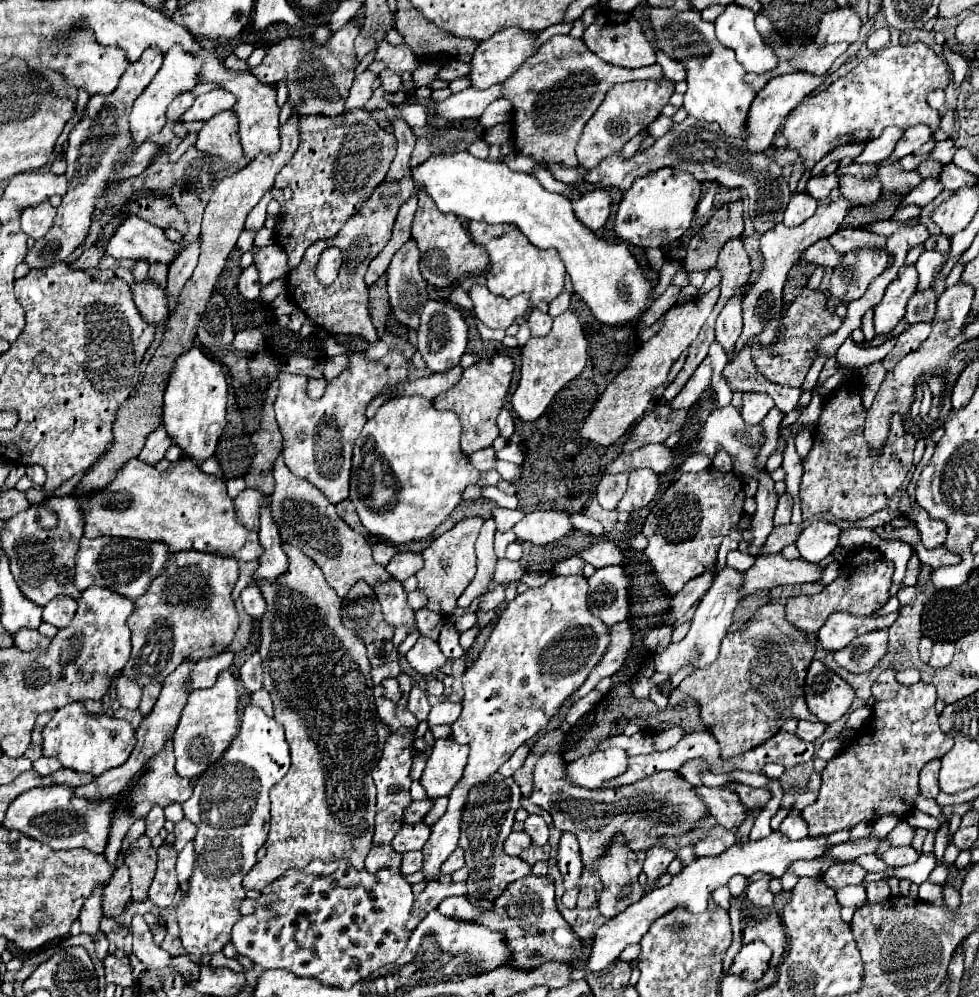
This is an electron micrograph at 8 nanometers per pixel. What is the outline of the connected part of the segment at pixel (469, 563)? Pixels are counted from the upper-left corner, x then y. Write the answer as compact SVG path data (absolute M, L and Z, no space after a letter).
M480 516L464 518L452 530L444 532L428 548L422 550L424 568L416 574L416 578L418 578L418 588L424 590L428 596L428 608L430 610L440 612L442 616L450 614L456 608L456 598L464 592L468 582L474 578L474 572L476 572L474 542L478 538L482 522L484 520Z

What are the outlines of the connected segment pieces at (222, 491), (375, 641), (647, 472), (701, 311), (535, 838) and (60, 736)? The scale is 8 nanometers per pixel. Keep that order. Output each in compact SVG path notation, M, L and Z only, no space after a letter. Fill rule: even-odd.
M132 458L116 472L108 486L92 492L76 488L72 498L76 498L84 514L86 538L126 536L138 540L160 540L168 544L170 552L202 550L240 560L262 556L258 534L236 522L234 504L226 494L226 484L218 476L204 474L190 460L180 458L172 462L166 472L158 472L154 466Z
M364 580L356 582L344 596L342 622L348 628L354 628L356 634L364 640L372 666L382 666L390 660L390 654L394 650L394 630L384 622L374 588Z
M650 468L632 470L628 478L628 490L618 504L618 510L634 512L644 508L654 498L656 490L658 490L658 474L654 470Z
M712 288L710 292L700 294L700 296L692 298L690 302L686 302L682 306L672 306L664 314L666 320L664 320L664 326L660 328L660 332L654 338L650 338L646 344L642 344L638 348L638 352L634 354L632 362L608 384L608 388L600 396L596 408L586 418L586 422L582 424L580 434L586 440L592 440L592 442L596 442L600 446L610 446L620 436L624 436L628 432L628 428L638 418L644 416L644 412L650 408L652 392L666 382L666 376L668 376L672 364L694 342L694 338L698 336L702 324L706 322L706 318L712 312L712 308L714 308L714 304L718 300L718 294L720 294L720 290L718 288Z
M536 814L528 816L524 820L524 832L528 832L532 836L532 842L538 846L548 842L548 824L544 822L542 816L536 816Z
M74 702L60 708L52 720L42 730L44 756L54 756L64 768L76 772L90 772L94 776L104 774L110 768L124 764L136 746L134 728L124 718L114 718L108 714L90 714L82 704Z

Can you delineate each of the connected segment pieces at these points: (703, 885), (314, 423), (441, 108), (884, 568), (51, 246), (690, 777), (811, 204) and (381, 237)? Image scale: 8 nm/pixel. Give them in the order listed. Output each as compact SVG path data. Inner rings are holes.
M772 832L770 836L758 840L758 842L746 842L746 844L734 844L728 850L724 850L718 856L700 856L696 858L692 864L684 866L678 874L672 876L672 882L652 890L650 894L644 894L640 902L634 902L632 906L628 906L624 912L620 912L616 918L608 920L604 926L600 926L594 932L594 944L592 944L592 954L588 958L588 968L592 972L604 970L610 962L614 962L620 952L630 946L630 944L638 944L642 940L642 936L648 932L650 924L656 920L656 916L666 914L666 910L672 910L676 906L688 906L688 910L700 914L706 910L708 898L712 894L714 888L724 886L734 874L742 874L742 876L752 876L756 872L766 872L772 874L774 878L780 878L786 868L794 862L794 860L812 860L818 858L820 854L824 854L826 850L826 842L822 838L802 838L798 842L788 840L784 834L780 832Z
M390 350L384 358L380 360L370 360L366 356L366 352L350 352L348 354L348 368L344 370L344 374L328 380L328 388L324 392L324 396L320 400L312 400L308 398L306 392L306 384L308 377L304 375L294 375L290 373L280 372L278 380L280 380L280 390L274 402L274 410L276 410L276 422L280 426L282 438L284 438L284 462L286 466L292 470L292 474L306 478L308 482L312 482L320 492L324 492L324 496L336 504L348 498L348 488L350 488L350 468L352 468L352 446L358 438L358 434L362 432L364 424L366 424L366 406L382 392L386 390L394 390L398 384L408 380L408 360L400 350Z
M490 86L486 90L472 90L466 88L458 94L448 96L442 102L430 102L430 108L434 108L436 116L442 116L446 120L462 120L462 118L480 118L488 104L492 104L496 98L500 98L500 86Z
M870 544L858 546L858 548L854 548L846 554L844 562L840 564L838 578L832 584L824 586L822 592L800 594L800 596L788 598L788 602L786 602L786 622L792 624L794 628L798 628L800 632L812 634L824 624L824 620L832 612L868 616L868 614L872 614L874 610L878 610L886 604L888 588L892 584L892 572L894 572L894 562L888 560L878 548L874 548Z
M152 48L146 50L140 60L132 62L132 66L128 66L128 70L124 72L124 76L120 78L118 88L112 94L92 94L86 106L86 114L84 118L74 126L74 130L70 132L68 138L68 150L66 150L66 162L68 162L68 194L62 198L62 204L58 206L58 214L54 220L52 230L40 238L32 250L28 250L26 260L30 264L30 268L44 268L50 266L52 262L60 262L66 260L68 254L72 254L76 250L76 246L82 244L88 226L90 226L90 216L94 212L96 206L96 198L104 192L104 182L108 180L108 176L112 174L118 158L130 150L134 138L130 132L130 122L128 116L132 112L132 104L134 100L146 90L146 86L152 82L152 78L156 76L156 72L162 66L162 54Z
M690 760L690 764L682 766L680 774L682 774L690 784L698 784L698 786L700 786L700 784L702 784L702 782L700 782L700 776L698 776L700 768L706 768L702 760Z
M806 192L794 194L784 212L784 226L788 226L788 228L800 226L804 220L808 220L816 212L816 208L818 208L818 202L814 198L810 198Z
M394 104L396 116L392 120L392 126L394 126L394 136L398 140L398 152L396 152L396 158L394 158L384 182L372 192L372 196L362 204L362 208L348 218L348 222L340 228L340 232L336 236L314 242L306 250L302 262L294 270L290 270L286 276L286 288L288 288L288 294L294 300L294 304L316 326L324 328L330 334L344 334L344 336L356 334L356 336L366 338L368 342L378 340L376 330L370 320L370 312L368 312L368 286L364 282L364 274L366 274L368 262L372 262L372 258L376 258L376 254L384 248L384 242L388 242L388 238L392 236L392 222L396 220L398 208L402 206L402 202L406 202L416 192L414 180L412 180L412 170L408 164L410 154L414 150L416 136L412 132L412 128L406 124L406 120L402 118L400 110L402 110L402 104ZM330 246L336 246L342 250L342 268L340 268L338 278L330 286L322 286L316 280L314 268L318 264L320 252Z

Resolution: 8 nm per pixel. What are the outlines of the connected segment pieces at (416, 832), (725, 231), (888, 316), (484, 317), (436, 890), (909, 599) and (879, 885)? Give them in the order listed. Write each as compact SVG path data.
M404 824L394 836L392 848L398 854L404 854L408 850L420 850L428 840L428 834L430 834L430 828L426 824Z
M742 200L724 204L722 208L718 208L714 216L708 220L708 224L702 226L692 236L686 250L686 258L684 258L684 270L708 272L714 266L724 242L740 236L742 230L744 230Z
M902 266L896 280L886 288L884 298L874 308L874 330L876 336L888 336L894 326L904 318L904 306L918 284L918 272L914 266Z
M474 284L468 296L474 304L476 318L490 328L506 330L516 318L520 318L520 314L524 314L524 310L528 310L528 298L524 298L524 294L516 298L504 298L492 294L486 286Z
M440 880L428 882L426 888L414 900L410 920L408 920L408 928L414 930L418 926L418 922L430 910L434 910L444 898L448 898L448 896L464 896L464 894L466 894L466 882L440 882Z
M902 586L898 590L898 600L900 600L900 608L906 606L906 604L912 604L916 600L916 588L910 588L910 586Z
M880 880L880 882L872 882L866 886L866 896L868 896L868 904L878 904L878 902L884 902L890 898L890 886L886 880Z

